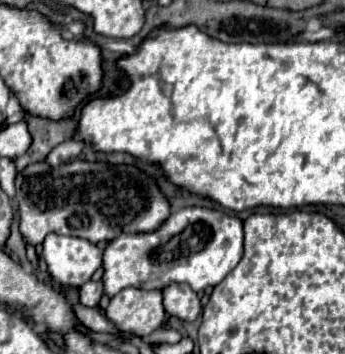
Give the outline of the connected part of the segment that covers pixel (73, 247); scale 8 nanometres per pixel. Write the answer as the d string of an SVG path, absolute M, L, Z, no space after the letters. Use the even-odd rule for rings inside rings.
M49 234L43 242L43 258L55 282L83 286L101 266L103 250L89 240Z

